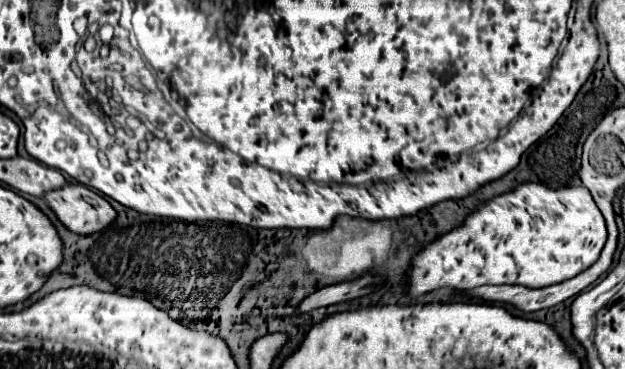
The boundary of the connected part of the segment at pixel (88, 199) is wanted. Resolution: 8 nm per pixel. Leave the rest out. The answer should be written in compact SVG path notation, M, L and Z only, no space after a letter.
M70 183L62 189L50 191L44 195L44 199L58 221L68 231L78 235L102 231L116 219L112 205L80 183Z

